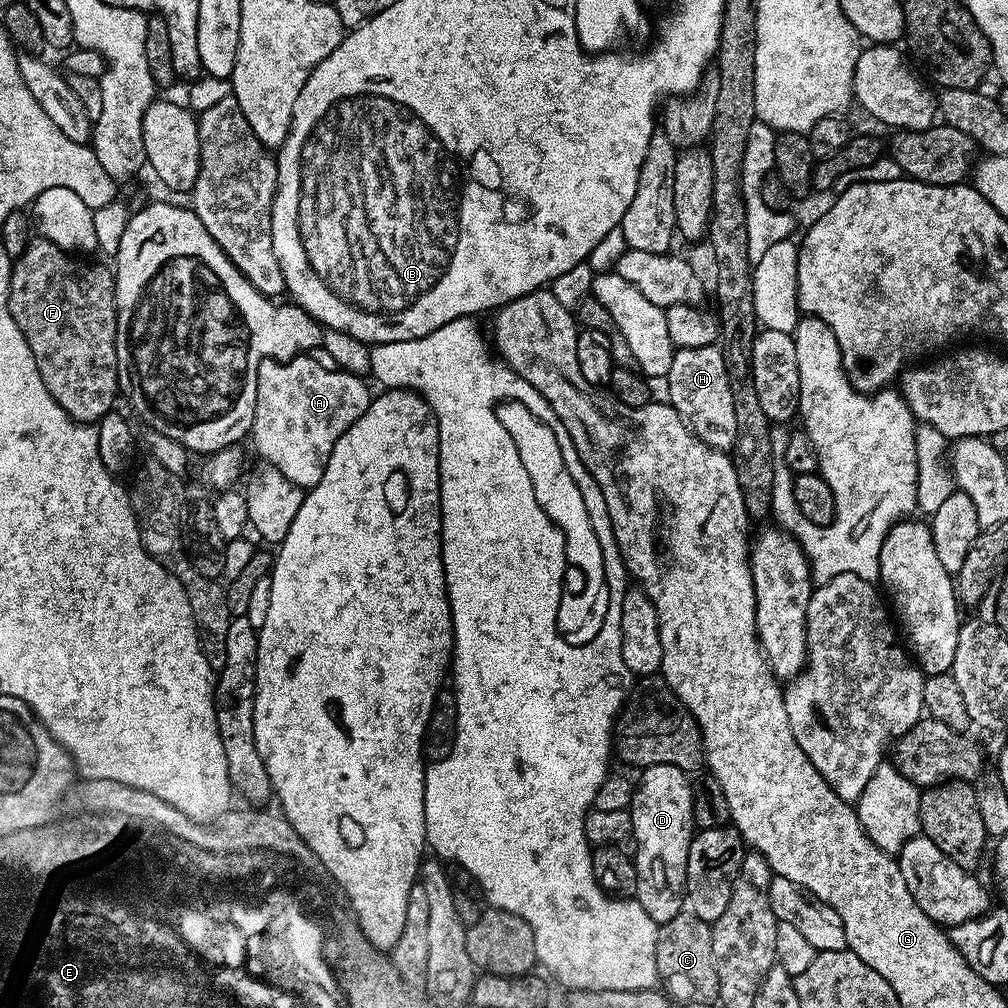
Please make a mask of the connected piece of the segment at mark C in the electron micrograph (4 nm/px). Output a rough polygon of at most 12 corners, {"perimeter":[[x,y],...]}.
{"perimeter":[[681,910],[656,930],[656,975],[680,1004],[720,995],[712,925]]}

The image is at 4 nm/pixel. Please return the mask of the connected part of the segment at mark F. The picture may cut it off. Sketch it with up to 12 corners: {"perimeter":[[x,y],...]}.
{"perimeter":[[36,238],[6,306],[77,424],[113,411],[111,267]]}

